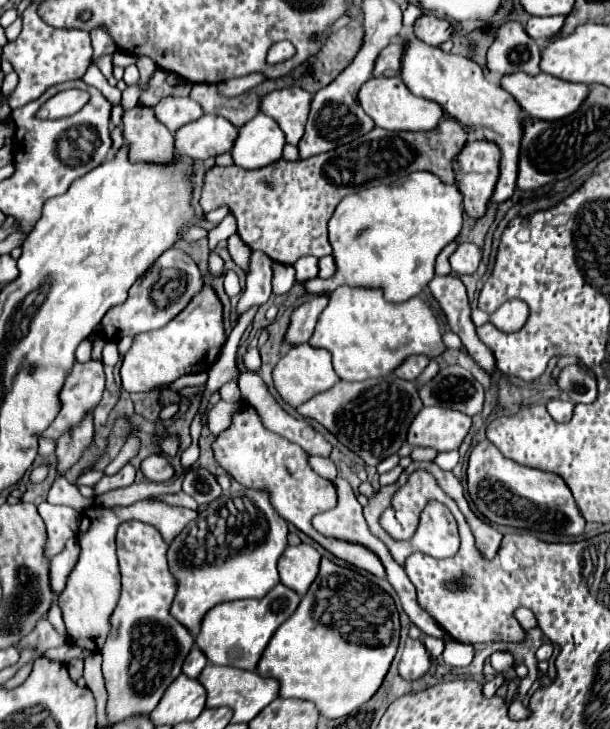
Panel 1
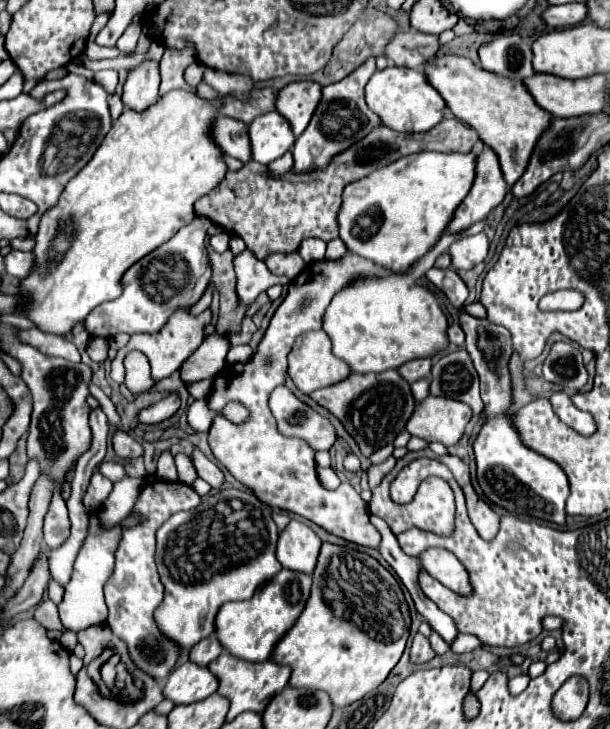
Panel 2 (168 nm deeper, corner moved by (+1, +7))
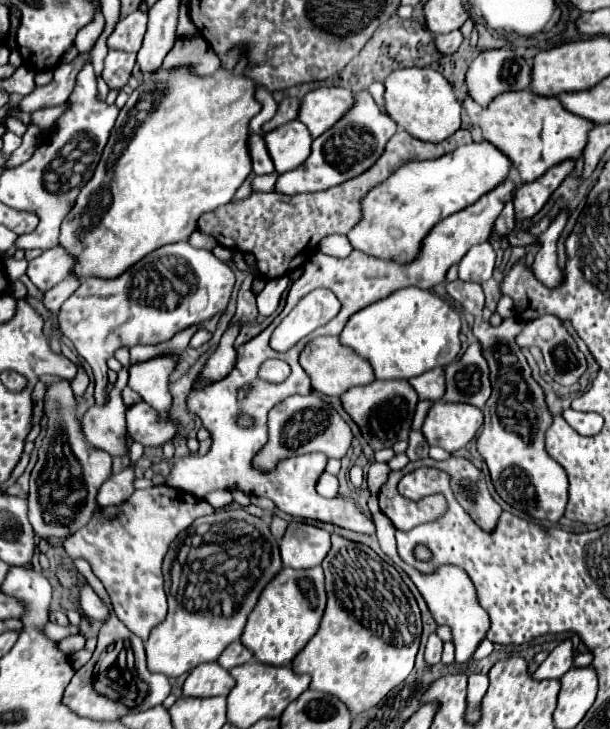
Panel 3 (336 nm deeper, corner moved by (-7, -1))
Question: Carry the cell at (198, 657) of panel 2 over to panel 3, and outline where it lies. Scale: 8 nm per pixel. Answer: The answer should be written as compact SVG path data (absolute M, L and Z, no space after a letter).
M233 642L231 646L227 646L227 650L223 650L217 664L223 666L225 670L231 670L231 668L245 664L245 662L251 662L251 660L253 660L253 654L241 642Z

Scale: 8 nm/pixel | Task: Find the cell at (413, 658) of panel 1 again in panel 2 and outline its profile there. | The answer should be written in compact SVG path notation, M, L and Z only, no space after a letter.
M417 634L411 644L411 662L415 662L415 664L429 662L433 656L435 656L435 652L429 644L429 638L425 638L423 634Z

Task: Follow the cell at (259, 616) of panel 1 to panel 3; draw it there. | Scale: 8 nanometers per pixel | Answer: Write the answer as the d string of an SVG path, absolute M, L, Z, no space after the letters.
M321 566L307 570L283 568L263 590L255 610L249 614L247 626L241 634L243 646L253 652L253 658L271 666L289 666L297 652L317 632L325 610L325 584Z

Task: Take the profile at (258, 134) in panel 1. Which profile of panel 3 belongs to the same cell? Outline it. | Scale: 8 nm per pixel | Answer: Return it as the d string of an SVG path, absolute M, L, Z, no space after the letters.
M291 120L277 130L267 132L263 138L275 164L275 170L281 174L295 170L311 152L313 142L307 126L303 126L299 120Z

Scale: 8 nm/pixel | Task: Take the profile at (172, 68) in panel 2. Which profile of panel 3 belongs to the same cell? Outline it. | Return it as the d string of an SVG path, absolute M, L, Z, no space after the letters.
M183 2L183 4L181 4L181 10L179 10L177 38L195 38L195 34L197 34L197 28L195 28L195 24L193 24L191 18L189 18L189 8L187 8L187 4Z

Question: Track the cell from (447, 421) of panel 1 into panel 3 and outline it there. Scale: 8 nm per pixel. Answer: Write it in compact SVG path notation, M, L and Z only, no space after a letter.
M433 402L425 422L423 436L431 446L439 446L449 454L465 448L483 424L483 412L471 404Z

